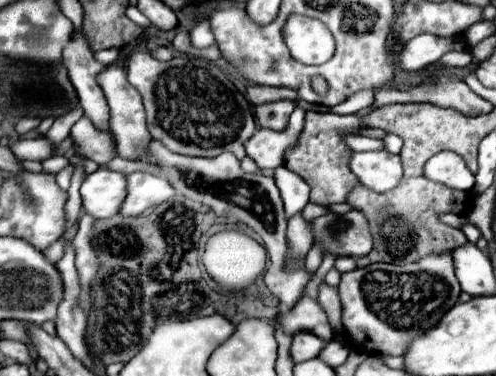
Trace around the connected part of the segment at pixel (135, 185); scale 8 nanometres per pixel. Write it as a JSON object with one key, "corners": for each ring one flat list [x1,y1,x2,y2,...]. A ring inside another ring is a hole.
{"corners":[[145,171,127,175,127,189,129,195,121,207,121,215,127,217,137,217,175,195,175,189,163,177]]}

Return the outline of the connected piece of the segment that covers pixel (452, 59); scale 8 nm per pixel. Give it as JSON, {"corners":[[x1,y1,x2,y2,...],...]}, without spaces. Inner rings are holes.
{"corners":[[453,51,449,55,443,55,437,65,447,65,447,67,467,67,471,63,471,53,469,51]]}

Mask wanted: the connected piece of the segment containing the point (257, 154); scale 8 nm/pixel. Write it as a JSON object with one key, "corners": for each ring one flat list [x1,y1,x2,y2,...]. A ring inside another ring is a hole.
{"corners":[[297,107,291,113,289,125,283,131,269,131,259,129,249,141,247,141,247,155,261,167,261,169,277,169,285,163,285,151,295,147,297,135,303,129,305,111]]}

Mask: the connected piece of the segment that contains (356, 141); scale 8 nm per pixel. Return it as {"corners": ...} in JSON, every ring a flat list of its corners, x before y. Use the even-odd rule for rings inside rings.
{"corners":[[347,135,345,141,353,151,379,151,379,149,385,149,385,145,379,139,369,139,369,137,363,137,363,135]]}

